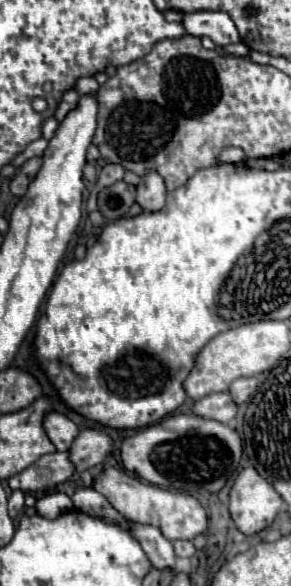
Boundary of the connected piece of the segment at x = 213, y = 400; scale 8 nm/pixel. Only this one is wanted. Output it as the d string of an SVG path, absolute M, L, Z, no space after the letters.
M218 392L218 394L208 394L200 400L194 402L192 412L196 416L208 418L208 420L218 420L222 424L228 424L236 416L236 404L230 400L228 392Z

